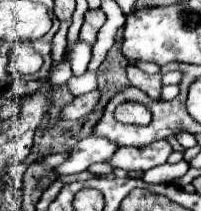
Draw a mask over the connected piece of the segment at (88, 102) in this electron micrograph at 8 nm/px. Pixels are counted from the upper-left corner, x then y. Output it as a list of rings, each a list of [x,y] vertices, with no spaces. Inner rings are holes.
[[[97,89],[91,91],[91,93],[79,95],[71,103],[67,103],[65,107],[61,107],[59,117],[61,119],[81,119],[81,117],[85,117],[95,107],[97,101],[99,101],[99,91]]]

